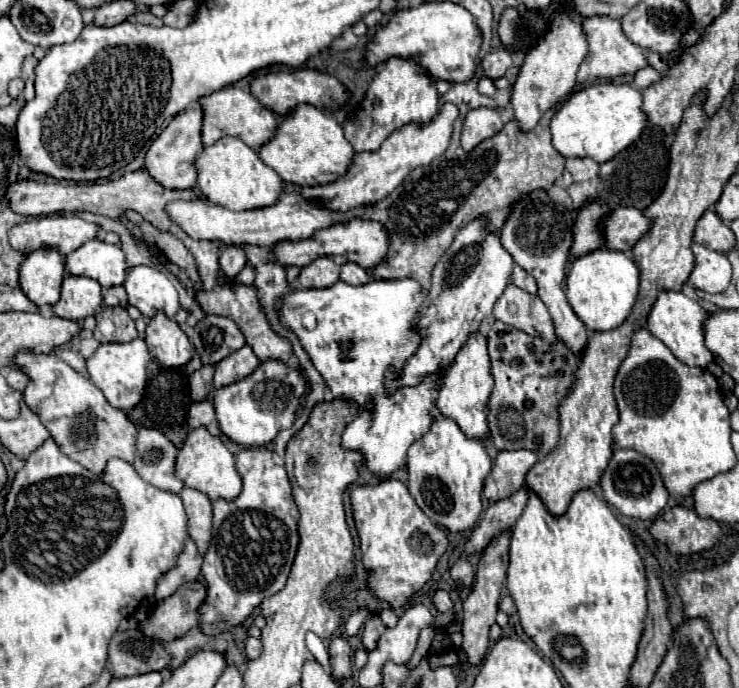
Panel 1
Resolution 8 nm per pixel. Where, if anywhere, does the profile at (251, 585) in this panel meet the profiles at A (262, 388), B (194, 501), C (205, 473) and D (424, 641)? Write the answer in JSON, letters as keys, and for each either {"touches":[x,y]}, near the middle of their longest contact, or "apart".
{"A":{"touches":[256,446]},"B":{"touches":[211,528]},"C":{"touches":[241,488]},"D":"apart"}

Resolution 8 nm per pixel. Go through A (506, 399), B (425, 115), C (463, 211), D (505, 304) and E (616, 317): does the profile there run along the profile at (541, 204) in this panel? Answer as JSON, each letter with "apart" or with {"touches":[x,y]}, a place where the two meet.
{"A":{"touches":[569,348]},"B":"apart","C":{"touches":[518,201]},"D":{"touches":[550,316]},"E":{"touches":[570,303]}}

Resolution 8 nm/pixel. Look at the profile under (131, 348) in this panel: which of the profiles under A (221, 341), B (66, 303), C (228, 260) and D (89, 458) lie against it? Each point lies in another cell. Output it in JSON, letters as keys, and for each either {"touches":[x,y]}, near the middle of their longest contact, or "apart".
{"A":"apart","B":"apart","C":"apart","D":{"touches":[105,396]}}

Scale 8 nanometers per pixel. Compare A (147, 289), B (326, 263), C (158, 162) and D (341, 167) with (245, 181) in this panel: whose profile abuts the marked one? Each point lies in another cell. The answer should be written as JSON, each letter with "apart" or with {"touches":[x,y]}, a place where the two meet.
{"A":"apart","B":"apart","C":{"touches":[196,167]},"D":{"touches":[271,167]}}

